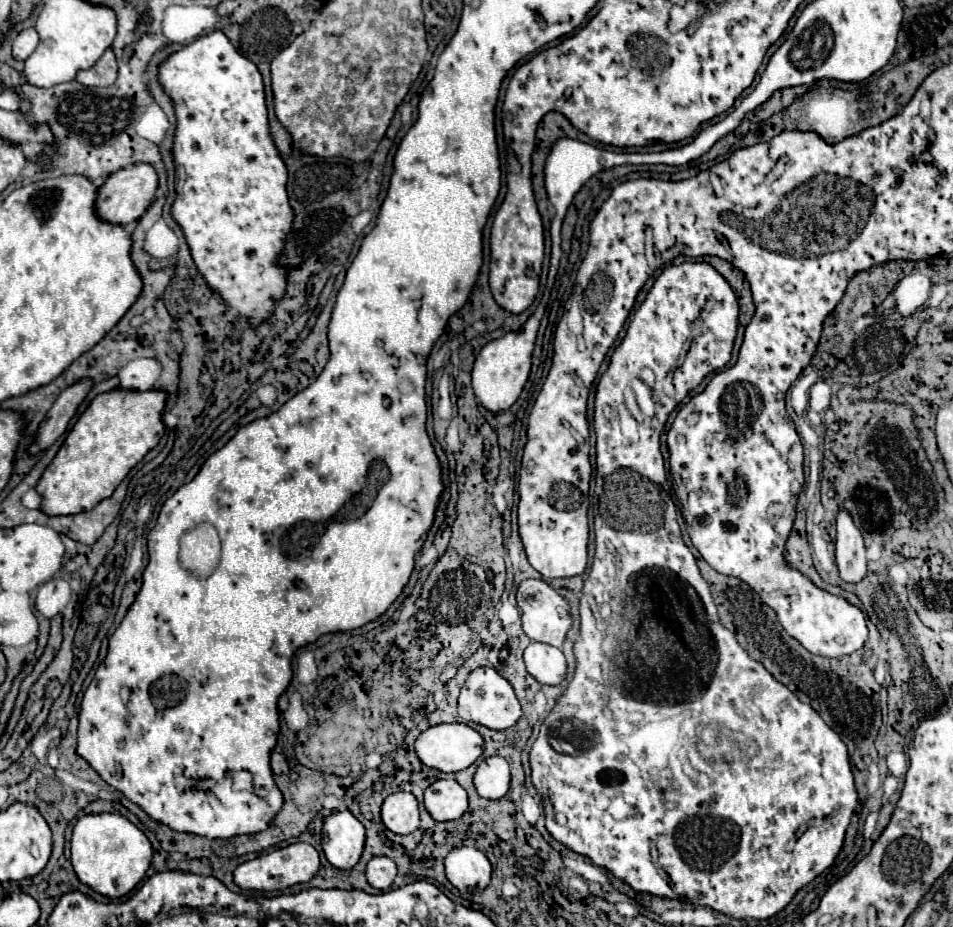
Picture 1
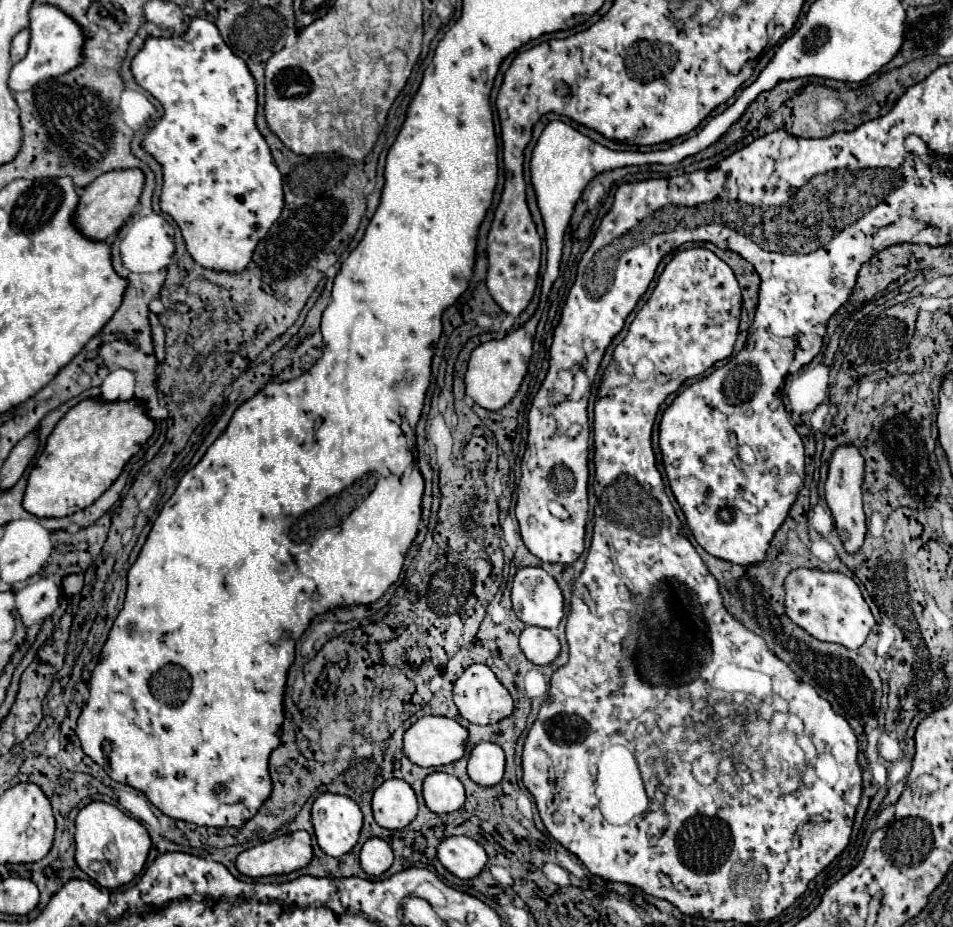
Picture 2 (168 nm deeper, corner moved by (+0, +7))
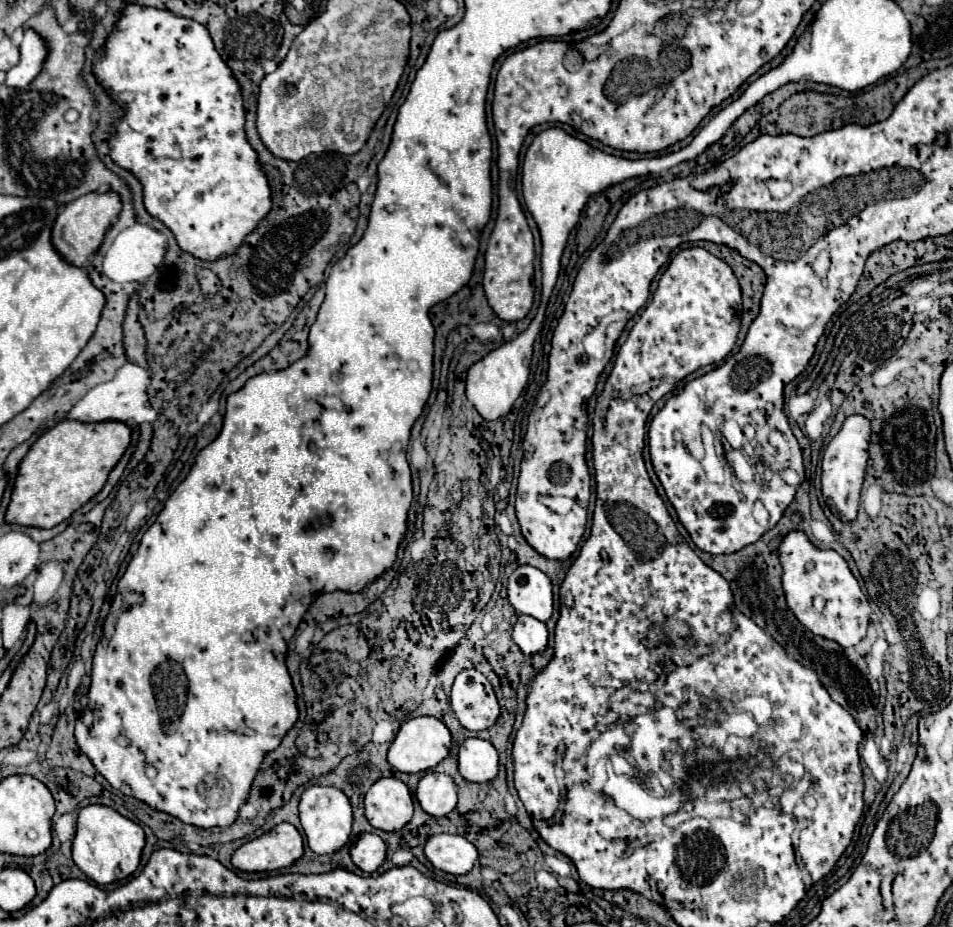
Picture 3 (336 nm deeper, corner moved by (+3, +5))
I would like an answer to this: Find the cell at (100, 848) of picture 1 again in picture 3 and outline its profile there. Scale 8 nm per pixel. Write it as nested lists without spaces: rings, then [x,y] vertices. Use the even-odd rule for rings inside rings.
[[[87,805],[79,811],[77,835],[73,839],[73,861],[97,885],[109,885],[127,879],[139,867],[143,845],[145,833],[141,825],[125,819],[111,807]]]

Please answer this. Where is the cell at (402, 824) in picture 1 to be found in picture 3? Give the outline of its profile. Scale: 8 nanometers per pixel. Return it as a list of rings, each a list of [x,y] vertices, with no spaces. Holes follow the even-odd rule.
[[[383,777],[365,793],[365,817],[381,831],[399,831],[413,817],[409,787],[397,777]]]

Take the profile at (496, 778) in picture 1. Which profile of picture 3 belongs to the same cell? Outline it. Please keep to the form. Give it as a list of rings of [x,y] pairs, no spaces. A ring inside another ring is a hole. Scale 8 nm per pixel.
[[[467,739],[459,747],[459,773],[473,783],[487,783],[497,777],[499,755],[485,739]]]

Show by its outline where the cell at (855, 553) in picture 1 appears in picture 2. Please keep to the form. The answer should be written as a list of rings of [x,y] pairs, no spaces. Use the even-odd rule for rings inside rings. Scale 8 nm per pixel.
[[[840,445],[834,449],[830,465],[828,465],[828,479],[826,479],[826,503],[834,515],[838,535],[844,541],[848,553],[854,553],[864,543],[866,533],[866,517],[862,509],[862,483],[864,483],[864,457],[856,445]]]

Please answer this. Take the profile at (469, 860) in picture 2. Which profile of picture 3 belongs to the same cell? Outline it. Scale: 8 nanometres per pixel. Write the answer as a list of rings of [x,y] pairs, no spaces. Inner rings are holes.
[[[441,833],[429,837],[425,843],[425,857],[433,863],[433,867],[445,873],[465,875],[473,869],[479,853],[465,837]]]

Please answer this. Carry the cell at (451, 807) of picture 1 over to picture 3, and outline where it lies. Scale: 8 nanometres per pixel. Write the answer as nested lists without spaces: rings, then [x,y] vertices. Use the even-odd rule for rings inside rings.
[[[427,773],[415,791],[425,813],[433,817],[449,815],[457,805],[457,785],[445,773]]]

